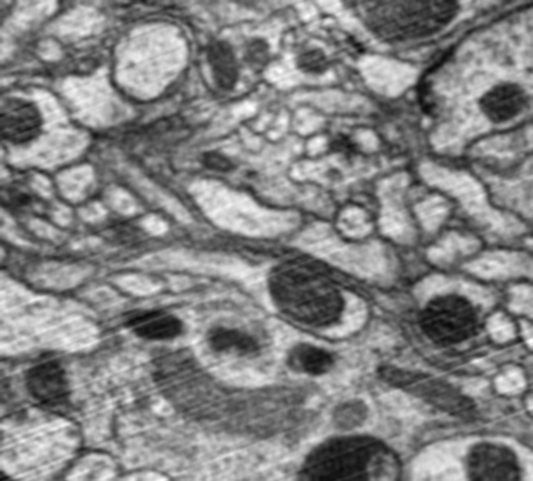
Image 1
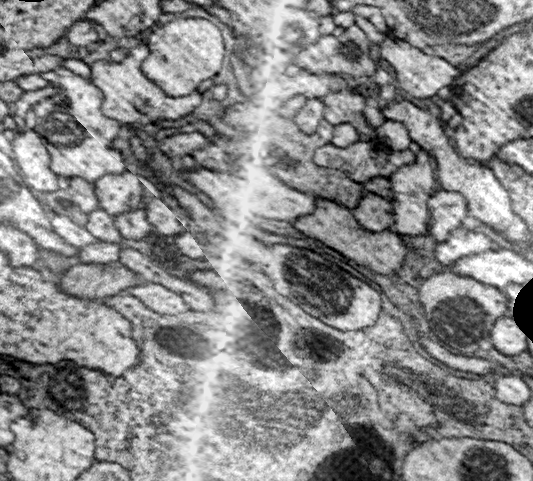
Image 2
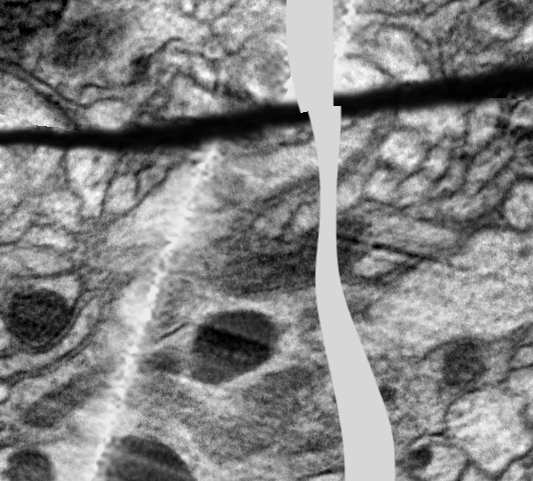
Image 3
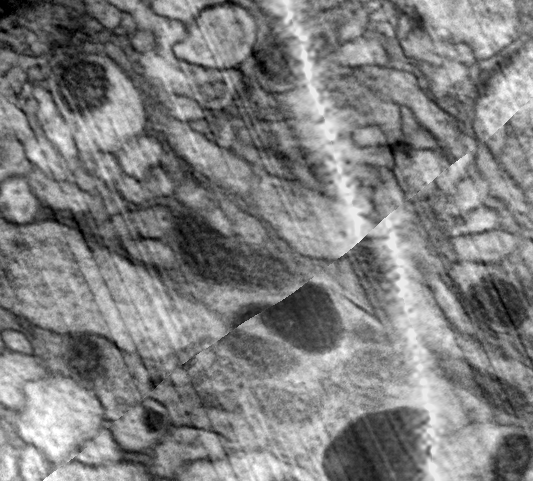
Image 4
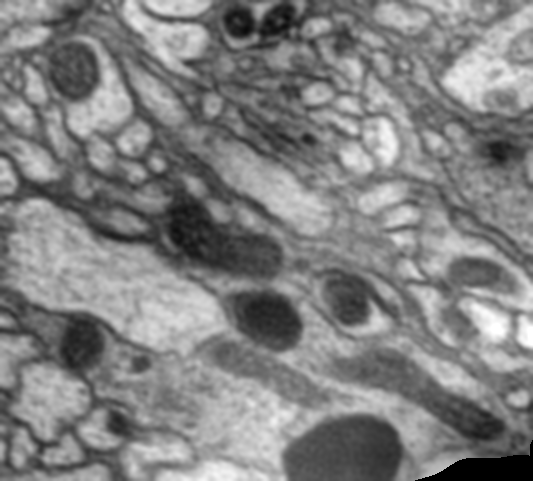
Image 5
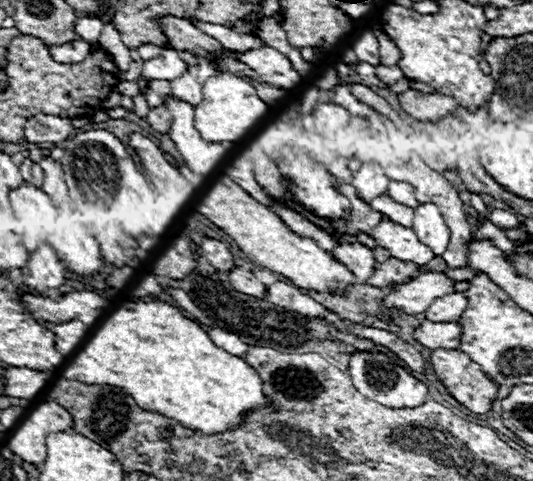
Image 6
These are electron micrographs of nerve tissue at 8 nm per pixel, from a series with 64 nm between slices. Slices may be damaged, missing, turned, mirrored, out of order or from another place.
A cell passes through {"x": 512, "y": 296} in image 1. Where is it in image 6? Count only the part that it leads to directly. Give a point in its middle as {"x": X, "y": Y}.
{"x": 509, "y": 344}

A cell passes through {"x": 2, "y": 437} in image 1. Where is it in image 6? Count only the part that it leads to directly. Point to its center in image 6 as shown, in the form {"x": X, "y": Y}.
{"x": 78, "y": 473}

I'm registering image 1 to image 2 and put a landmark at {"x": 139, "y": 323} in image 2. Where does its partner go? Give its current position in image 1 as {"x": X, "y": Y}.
{"x": 114, "y": 311}

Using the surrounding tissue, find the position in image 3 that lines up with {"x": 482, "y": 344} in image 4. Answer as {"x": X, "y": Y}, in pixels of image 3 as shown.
{"x": 59, "y": 361}

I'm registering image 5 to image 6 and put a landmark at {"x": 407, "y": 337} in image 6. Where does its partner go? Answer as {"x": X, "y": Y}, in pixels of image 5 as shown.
{"x": 378, "y": 269}

